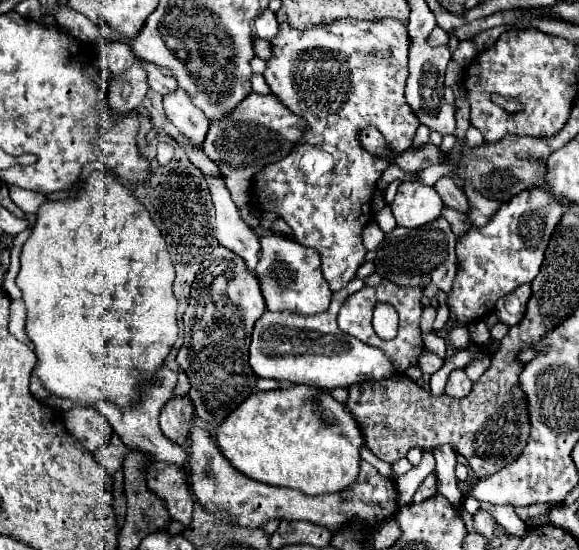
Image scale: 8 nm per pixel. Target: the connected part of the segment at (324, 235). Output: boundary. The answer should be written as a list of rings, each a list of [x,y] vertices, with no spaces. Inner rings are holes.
[[[338,18],[330,24],[316,24],[312,26],[310,30],[306,30],[304,34],[300,34],[296,28],[292,28],[290,24],[280,24],[280,30],[278,34],[270,40],[272,44],[272,56],[266,60],[266,70],[264,70],[264,78],[266,78],[266,84],[270,86],[270,92],[288,108],[292,110],[296,116],[304,118],[306,120],[306,126],[304,126],[304,132],[302,132],[302,138],[294,144],[292,152],[282,158],[280,162],[276,164],[268,164],[262,172],[254,174],[252,178],[252,190],[250,190],[250,204],[258,210],[258,212],[274,212],[276,216],[280,216],[282,220],[286,220],[286,224],[294,230],[294,236],[296,236],[296,242],[302,244],[302,246],[312,246],[318,250],[320,254],[320,260],[322,260],[322,272],[324,272],[324,278],[326,282],[330,284],[332,292],[344,288],[344,284],[348,284],[348,280],[352,280],[356,276],[356,270],[360,268],[360,264],[364,262],[364,256],[366,256],[366,248],[362,244],[362,230],[364,226],[372,220],[372,194],[376,190],[376,182],[378,178],[382,176],[382,172],[392,164],[390,158],[380,158],[380,156],[372,156],[368,150],[362,148],[360,144],[360,132],[366,128],[366,126],[374,126],[382,132],[382,136],[386,138],[386,142],[390,144],[392,148],[392,154],[402,154],[404,150],[408,150],[412,146],[412,138],[414,138],[414,132],[418,130],[420,122],[416,120],[416,116],[412,116],[410,108],[404,104],[404,80],[408,78],[408,46],[410,46],[410,40],[408,40],[408,28],[404,22],[400,22],[398,18],[374,18],[374,20],[356,20],[356,18]]]

